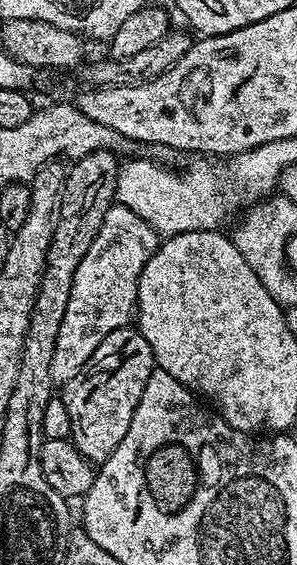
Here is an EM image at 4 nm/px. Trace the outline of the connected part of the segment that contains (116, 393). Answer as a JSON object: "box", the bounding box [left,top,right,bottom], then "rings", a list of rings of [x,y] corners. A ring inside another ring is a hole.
{"box":[62,325,156,465],"rings":[[[129,325],[114,329],[114,333],[105,337],[102,345],[98,345],[98,349],[90,353],[86,365],[78,369],[72,380],[63,384],[62,398],[70,415],[69,433],[72,444],[93,465],[105,463],[110,453],[114,453],[114,449],[122,445],[122,437],[126,437],[126,429],[130,429],[130,417],[134,417],[134,409],[138,409],[138,401],[142,401],[142,389],[146,389],[146,381],[150,381],[155,367],[156,358],[152,356],[146,337],[142,337],[142,333],[135,326]]]}

